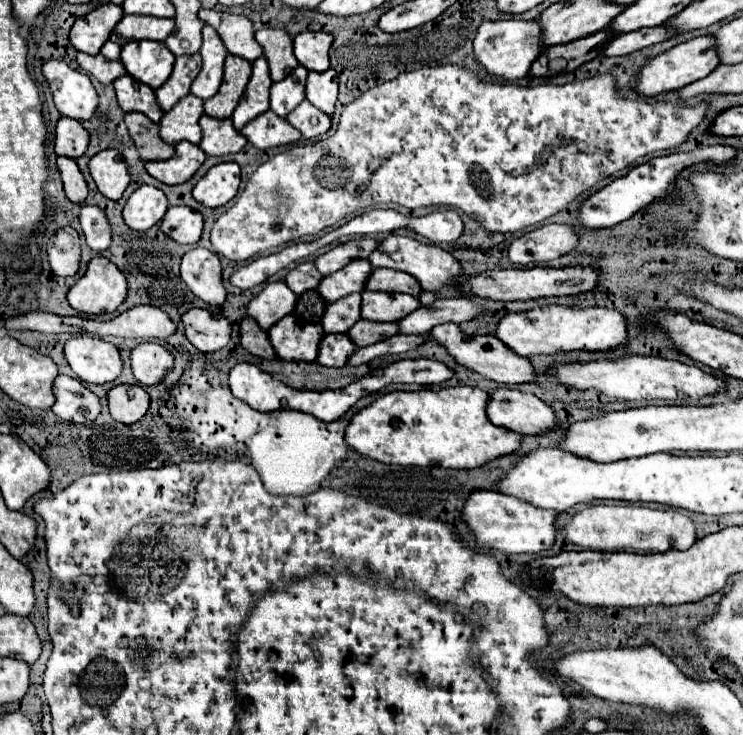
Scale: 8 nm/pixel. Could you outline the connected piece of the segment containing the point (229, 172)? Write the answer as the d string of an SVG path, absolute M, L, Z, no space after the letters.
M219 163L211 167L201 181L193 187L193 199L205 207L221 207L237 195L239 189L239 165Z

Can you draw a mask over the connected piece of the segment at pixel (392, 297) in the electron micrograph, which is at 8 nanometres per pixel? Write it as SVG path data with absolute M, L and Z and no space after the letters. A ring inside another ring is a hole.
M363 291L361 297L363 297L361 319L367 319L367 321L393 321L395 323L421 305L417 297L405 295L405 293Z

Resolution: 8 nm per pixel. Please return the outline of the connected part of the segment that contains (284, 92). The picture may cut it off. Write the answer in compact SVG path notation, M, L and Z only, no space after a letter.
M299 65L291 75L287 75L287 79L271 85L271 111L273 113L277 113L279 117L285 117L305 99L307 73L309 71Z

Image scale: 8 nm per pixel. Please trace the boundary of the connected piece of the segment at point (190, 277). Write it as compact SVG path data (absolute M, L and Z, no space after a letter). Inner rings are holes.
M191 249L181 259L183 283L205 303L221 305L225 301L225 287L221 283L219 257L209 249Z

